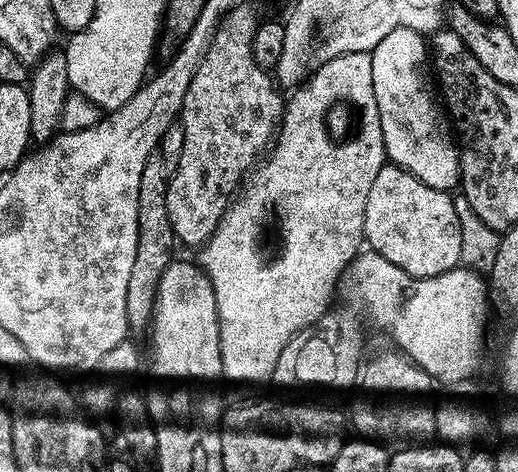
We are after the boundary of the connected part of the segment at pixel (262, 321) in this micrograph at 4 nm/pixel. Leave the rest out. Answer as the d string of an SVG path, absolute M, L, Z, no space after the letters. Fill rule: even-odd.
M347 53L325 61L287 98L282 124L270 152L251 170L232 204L222 215L214 235L199 250L198 264L212 281L216 292L222 367L229 382L241 381L244 385L271 382L282 347L286 347L294 335L328 312L337 296L338 282L344 270L365 244L366 195L370 195L374 178L378 171L382 171L384 164L386 154L382 119L378 119L378 103L374 100L371 53ZM340 102L347 103L354 114L354 132L343 140L336 140L328 133L327 113L332 105ZM268 193L272 193L276 209L284 213L284 237L288 237L288 249L284 251L283 261L261 265L252 234L261 230L260 205L268 201Z

